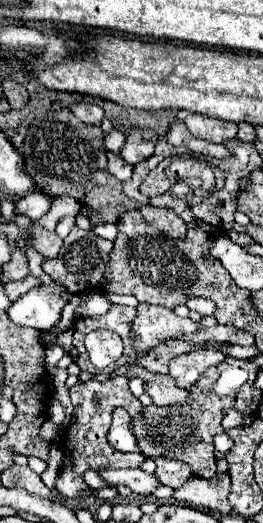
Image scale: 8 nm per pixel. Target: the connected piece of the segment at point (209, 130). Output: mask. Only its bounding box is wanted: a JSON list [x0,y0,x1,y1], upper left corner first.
[185,114,237,144]

